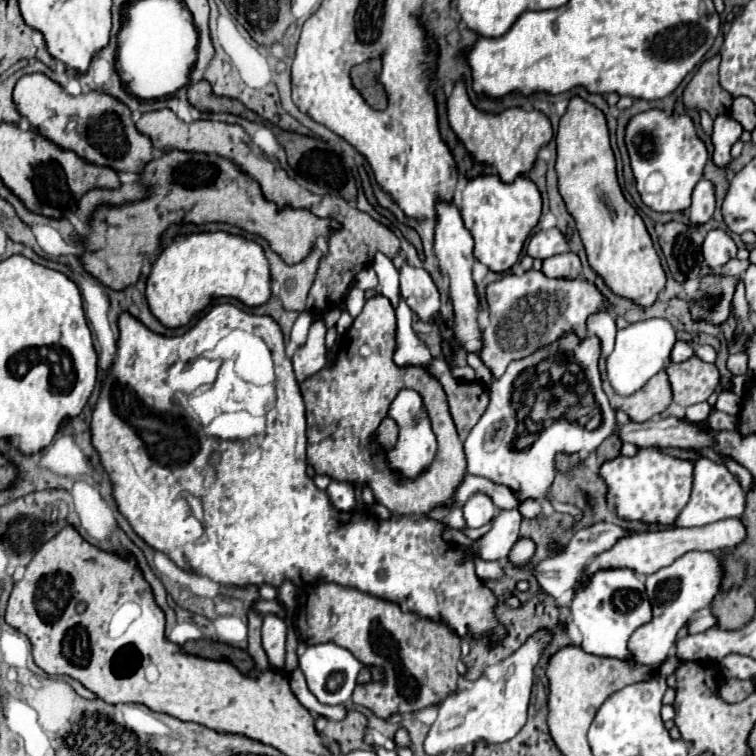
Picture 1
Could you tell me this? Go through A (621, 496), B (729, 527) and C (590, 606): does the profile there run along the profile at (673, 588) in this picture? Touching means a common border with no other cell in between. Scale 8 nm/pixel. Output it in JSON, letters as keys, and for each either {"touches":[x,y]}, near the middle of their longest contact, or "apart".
{"A":"apart","B":{"touches":[682,555]},"C":{"touches":[644,623]}}

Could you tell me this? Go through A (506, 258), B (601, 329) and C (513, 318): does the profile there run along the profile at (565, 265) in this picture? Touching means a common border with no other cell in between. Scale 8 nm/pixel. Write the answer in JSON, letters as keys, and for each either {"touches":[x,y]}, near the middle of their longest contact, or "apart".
{"A":"apart","B":"apart","C":{"touches":[559,277]}}

